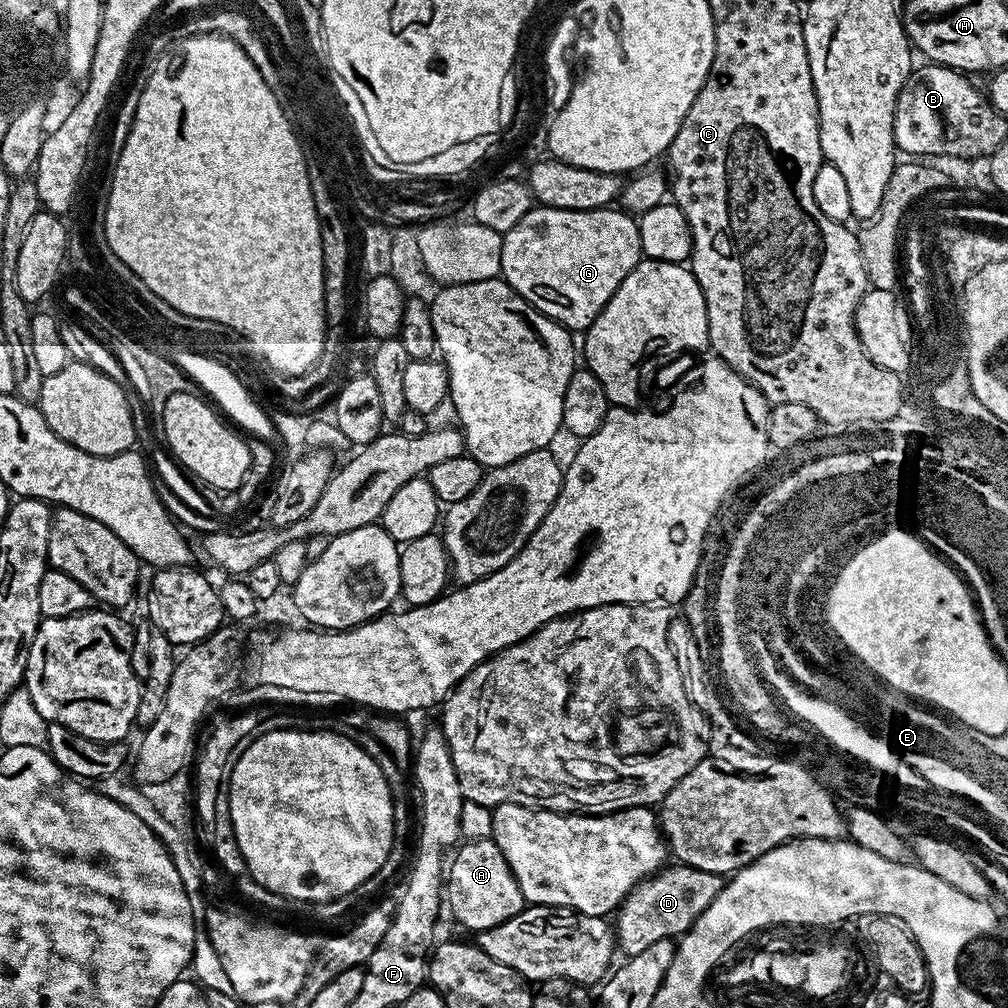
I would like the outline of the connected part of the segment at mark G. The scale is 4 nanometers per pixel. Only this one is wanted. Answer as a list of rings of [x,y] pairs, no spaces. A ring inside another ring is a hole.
[[[543,206],[532,207],[520,219],[518,226],[514,226],[509,232],[503,233],[500,241],[500,276],[521,298],[526,302],[530,302],[539,312],[546,314],[550,319],[559,320],[569,330],[577,330],[576,328],[587,330],[592,325],[592,319],[602,311],[606,306],[606,302],[610,302],[610,298],[614,294],[614,290],[618,290],[622,278],[626,278],[626,274],[630,274],[630,270],[634,270],[642,259],[639,223],[627,211],[619,210],[620,212],[615,212],[614,209],[615,207],[612,206],[591,208],[590,210],[562,210],[561,208],[546,208]]]

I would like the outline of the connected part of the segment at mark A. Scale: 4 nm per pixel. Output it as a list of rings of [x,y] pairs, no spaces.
[[[468,840],[461,843],[455,852],[456,857],[453,860],[451,857],[446,872],[446,904],[452,907],[457,922],[469,928],[469,933],[475,934],[490,926],[498,926],[525,908],[526,901],[516,875],[510,870],[502,850],[498,850],[495,840]]]

